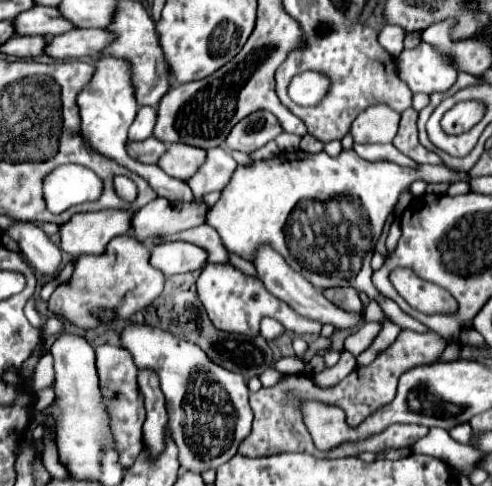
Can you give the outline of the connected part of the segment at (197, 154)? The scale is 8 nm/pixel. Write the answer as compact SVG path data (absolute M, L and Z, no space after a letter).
M173 143L169 145L167 153L157 161L157 165L171 177L187 181L205 161L205 151L193 145Z

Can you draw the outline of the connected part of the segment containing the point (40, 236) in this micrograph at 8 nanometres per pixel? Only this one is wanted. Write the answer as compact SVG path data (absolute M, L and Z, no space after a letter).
M13 221L5 233L19 245L23 257L41 273L57 271L61 263L61 251L55 247L49 237L39 227L33 227L29 221Z

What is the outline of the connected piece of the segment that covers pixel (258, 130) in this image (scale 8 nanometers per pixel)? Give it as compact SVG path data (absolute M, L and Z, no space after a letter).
M261 109L261 111L255 111L251 115L247 115L245 119L241 119L231 129L225 143L231 151L253 153L259 147L263 147L265 143L273 141L281 133L283 133L283 129L281 129L277 117L273 113Z

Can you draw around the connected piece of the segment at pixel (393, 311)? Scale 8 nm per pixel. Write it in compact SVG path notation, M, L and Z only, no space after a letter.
M285 151L271 159L255 161L251 167L237 167L219 201L207 211L205 223L219 233L229 253L253 263L257 249L269 245L317 289L353 287L376 300L387 317L402 329L423 333L427 327L379 294L371 283L371 257L381 229L393 213L399 195L409 191L417 179L453 183L469 177L441 165L417 165L413 169L391 161L371 163L355 155L355 151L341 151L339 157L329 157L325 151L313 155Z

